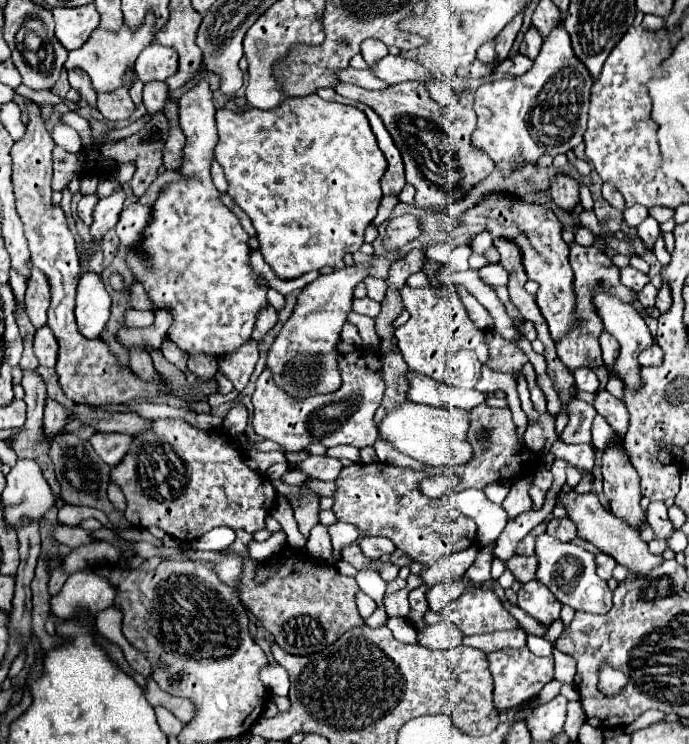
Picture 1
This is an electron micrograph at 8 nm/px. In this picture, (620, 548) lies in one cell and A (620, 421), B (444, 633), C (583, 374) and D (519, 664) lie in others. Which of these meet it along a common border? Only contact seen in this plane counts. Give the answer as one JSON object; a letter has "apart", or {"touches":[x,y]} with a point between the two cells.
{"A":"apart","B":"apart","C":"apart","D":"apart"}

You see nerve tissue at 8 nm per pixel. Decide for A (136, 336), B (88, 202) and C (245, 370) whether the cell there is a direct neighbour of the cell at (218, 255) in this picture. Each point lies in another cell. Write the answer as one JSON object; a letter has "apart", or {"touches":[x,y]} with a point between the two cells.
{"A":{"touches":[171,319]},"B":"apart","C":{"touches":[236,350]}}

